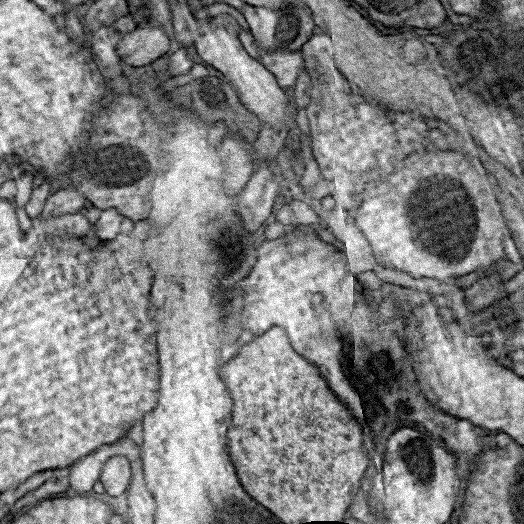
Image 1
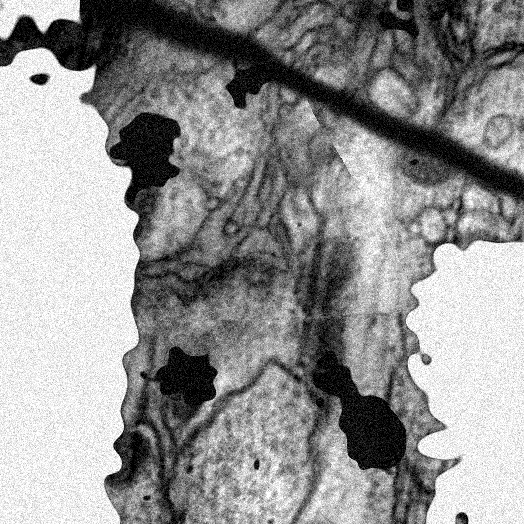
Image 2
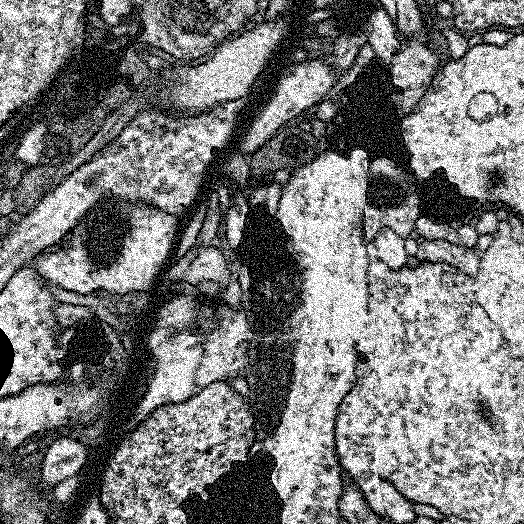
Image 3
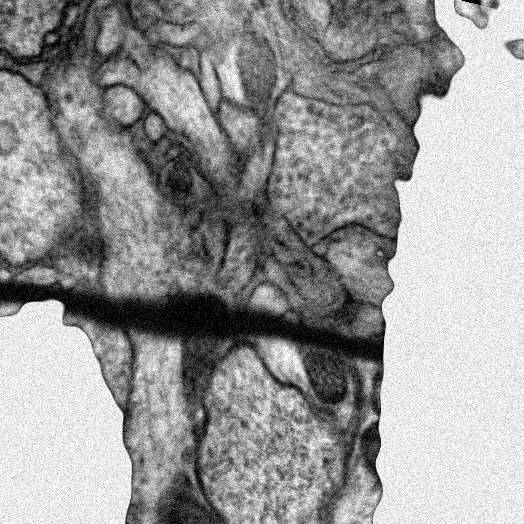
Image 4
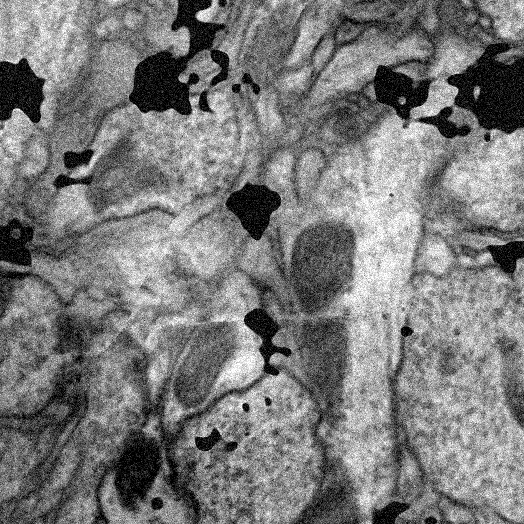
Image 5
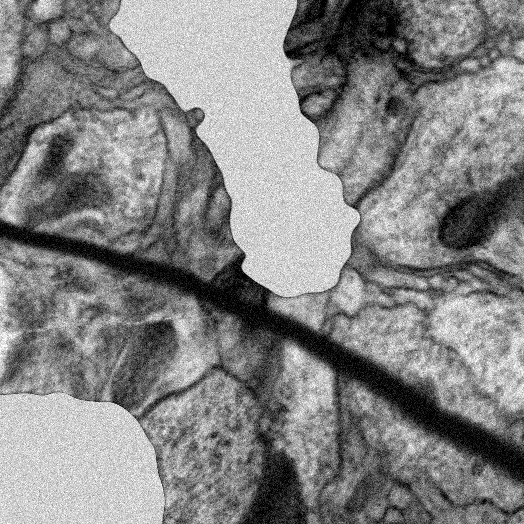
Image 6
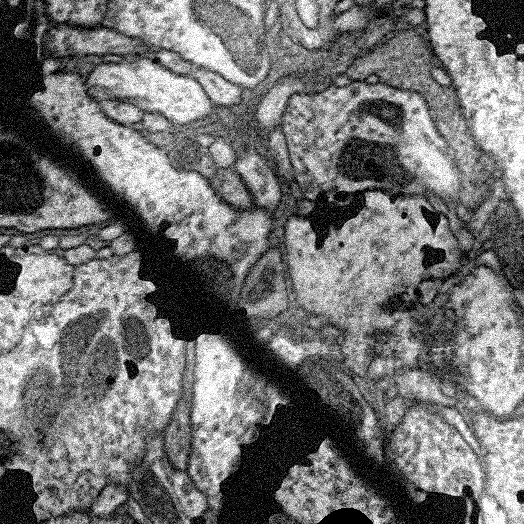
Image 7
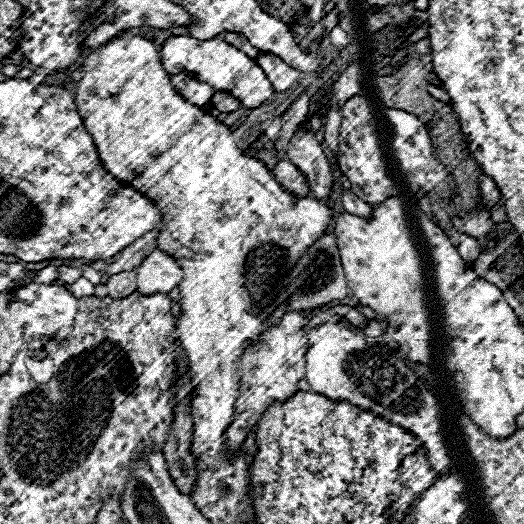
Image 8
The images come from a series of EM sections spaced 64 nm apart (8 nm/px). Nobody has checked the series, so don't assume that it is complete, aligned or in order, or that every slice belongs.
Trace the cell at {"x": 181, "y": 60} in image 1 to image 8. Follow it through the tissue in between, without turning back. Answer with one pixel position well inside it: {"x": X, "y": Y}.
{"x": 225, "y": 104}

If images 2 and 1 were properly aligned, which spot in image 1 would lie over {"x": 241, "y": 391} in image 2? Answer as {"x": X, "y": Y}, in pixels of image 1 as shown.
{"x": 304, "y": 359}

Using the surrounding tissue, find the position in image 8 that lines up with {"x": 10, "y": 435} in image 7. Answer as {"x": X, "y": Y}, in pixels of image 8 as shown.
{"x": 6, "y": 460}

